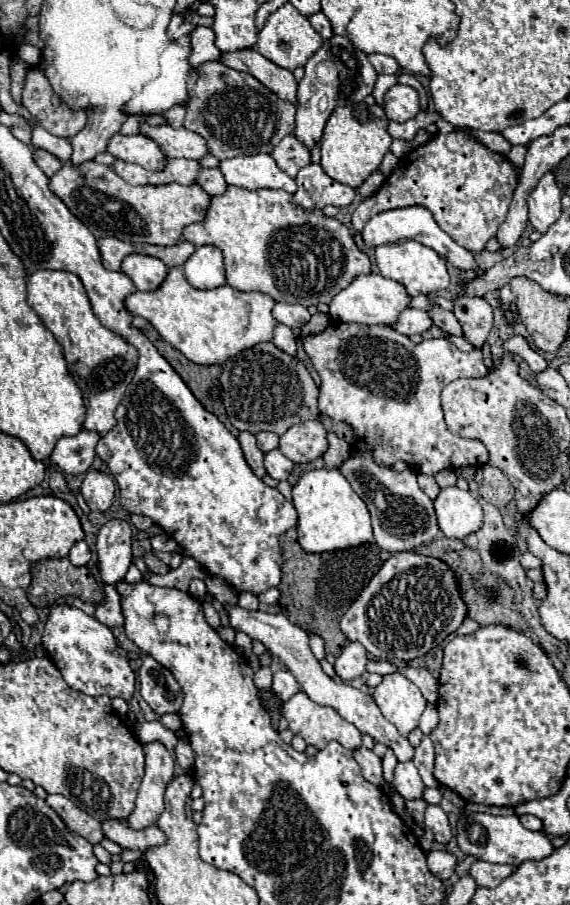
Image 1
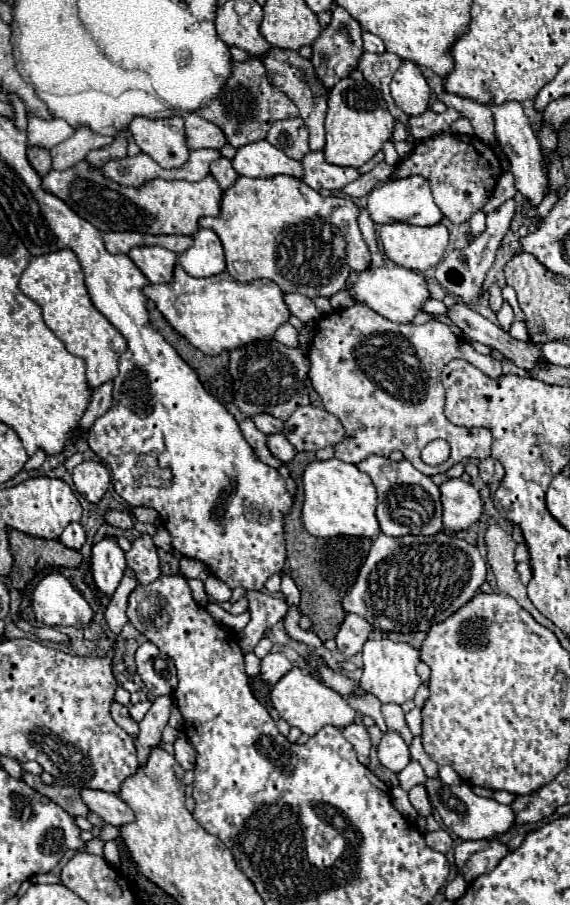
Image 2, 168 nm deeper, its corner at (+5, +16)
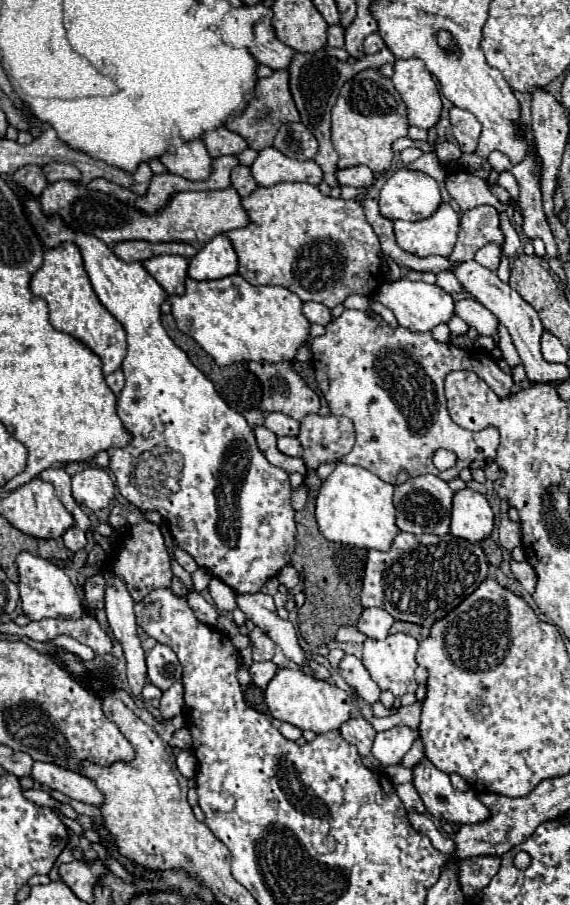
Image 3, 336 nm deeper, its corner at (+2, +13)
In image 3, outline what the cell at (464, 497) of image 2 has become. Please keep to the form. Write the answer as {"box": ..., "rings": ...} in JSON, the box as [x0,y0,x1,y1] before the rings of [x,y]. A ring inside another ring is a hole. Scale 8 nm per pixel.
{"box":[450,489,494,543],"rings":[[[472,489],[456,491],[450,533],[454,537],[480,543],[486,537],[490,537],[492,529],[494,529],[494,513],[488,499]]]}

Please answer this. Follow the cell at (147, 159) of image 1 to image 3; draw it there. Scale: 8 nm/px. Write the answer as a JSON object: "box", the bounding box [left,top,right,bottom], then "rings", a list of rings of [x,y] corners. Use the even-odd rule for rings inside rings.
{"box":[160,139,212,181],"rings":[[[194,139],[176,147],[176,153],[166,153],[160,161],[170,173],[190,181],[204,181],[212,173],[212,157],[202,139]]]}

